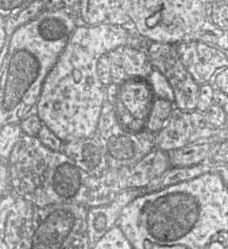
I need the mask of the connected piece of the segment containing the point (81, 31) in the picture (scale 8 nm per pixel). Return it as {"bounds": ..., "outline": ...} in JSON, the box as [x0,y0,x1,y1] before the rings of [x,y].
{"bounds":[35,21,147,143],"outline":[[[107,21],[93,26],[79,24],[44,80],[35,106],[42,124],[63,143],[94,136],[102,105],[107,100],[106,86],[100,81],[97,73],[99,58],[120,47],[129,46],[146,50],[147,42],[135,33],[133,25],[116,26]]]}

